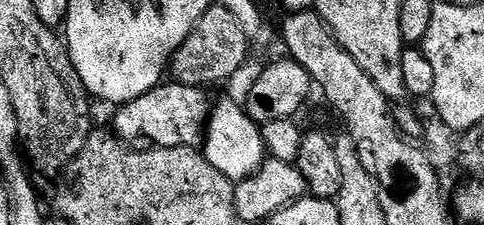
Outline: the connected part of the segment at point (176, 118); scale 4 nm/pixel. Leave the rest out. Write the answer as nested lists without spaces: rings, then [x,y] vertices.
[[[160,83],[132,101],[114,110],[114,132],[124,142],[144,142],[164,149],[165,147],[185,147],[199,149],[207,136],[207,122],[211,116],[213,101],[207,98],[208,90],[197,85],[181,85],[178,83]]]

